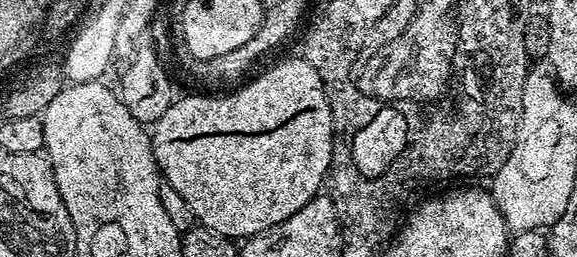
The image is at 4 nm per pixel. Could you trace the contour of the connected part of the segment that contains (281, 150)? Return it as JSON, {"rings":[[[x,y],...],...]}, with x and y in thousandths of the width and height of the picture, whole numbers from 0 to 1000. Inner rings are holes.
{"rings":[[[523,230],[484,237],[471,268],[459,272],[451,300],[438,300],[426,323],[416,327],[406,354],[393,354],[385,370],[352,370],[359,377],[317,377],[312,393],[310,381],[298,389],[293,432],[286,432],[286,447],[279,447],[279,463],[269,475],[262,518],[262,584],[269,607],[269,638],[276,646],[281,700],[296,720],[300,743],[307,743],[307,759],[314,759],[314,774],[328,790],[328,805],[334,805],[334,837],[343,872],[402,930],[426,930],[459,903],[466,883],[494,868],[501,837],[515,837],[515,821],[522,821],[529,790],[555,763],[558,735],[553,732],[558,720],[562,732],[574,665],[574,607],[581,553],[581,490],[574,482],[570,385],[563,370],[549,276],[542,276],[534,237]]]}

